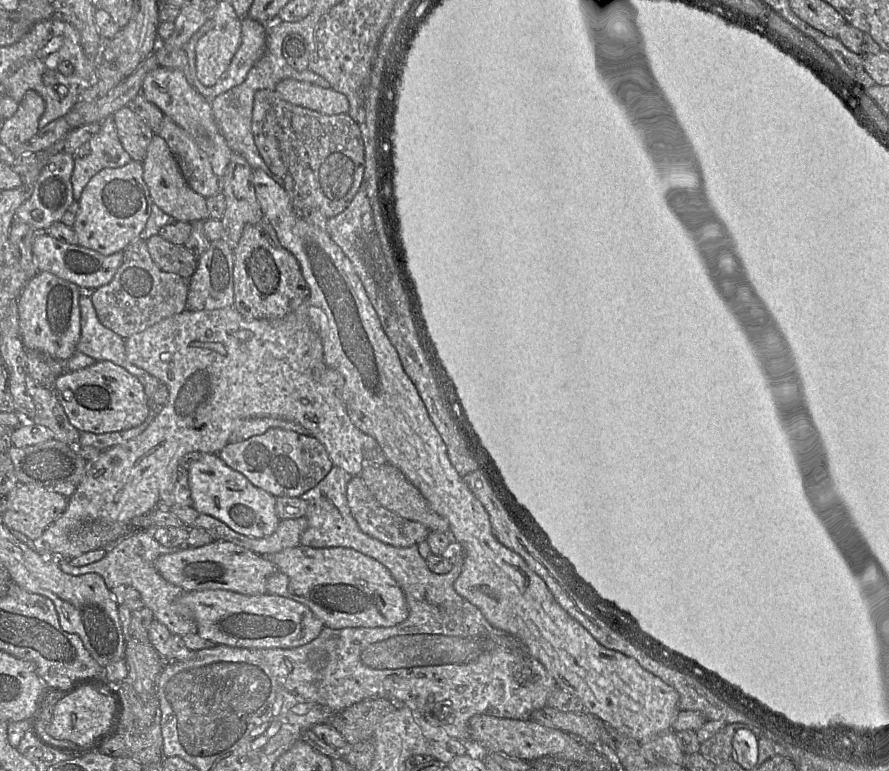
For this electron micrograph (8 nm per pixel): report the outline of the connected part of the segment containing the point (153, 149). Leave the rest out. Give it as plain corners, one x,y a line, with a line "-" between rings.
154,135
143,161
143,178
148,186
155,205
171,215
177,222
205,221
210,218
206,198
195,192
186,182
179,164
167,142
159,135

